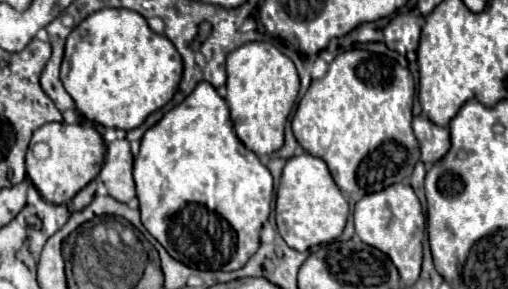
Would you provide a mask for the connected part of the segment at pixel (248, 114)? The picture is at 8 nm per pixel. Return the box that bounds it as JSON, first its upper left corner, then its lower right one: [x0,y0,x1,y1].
[226,42,300,156]

